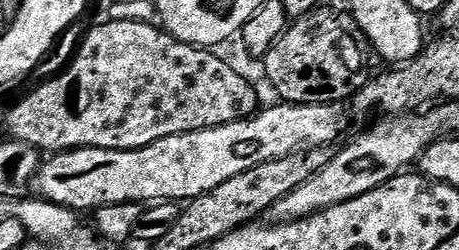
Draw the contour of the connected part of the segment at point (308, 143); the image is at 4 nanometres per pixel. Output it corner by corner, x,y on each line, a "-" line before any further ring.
279,101
278,106
259,109
250,118
241,118
239,122
224,124
207,130
197,130
187,134
168,136
164,140
156,140
139,150
68,150
53,155
51,162
41,165
37,175
37,193
47,202
58,206
67,206
75,212
90,210
96,212
105,206
137,202
178,202
181,198
193,200
202,194
212,192
224,184
224,180
232,180
232,176
240,176
252,168
275,158
283,158
289,154
305,151
307,148
330,148
333,142
346,130
346,106
331,104
292,104

